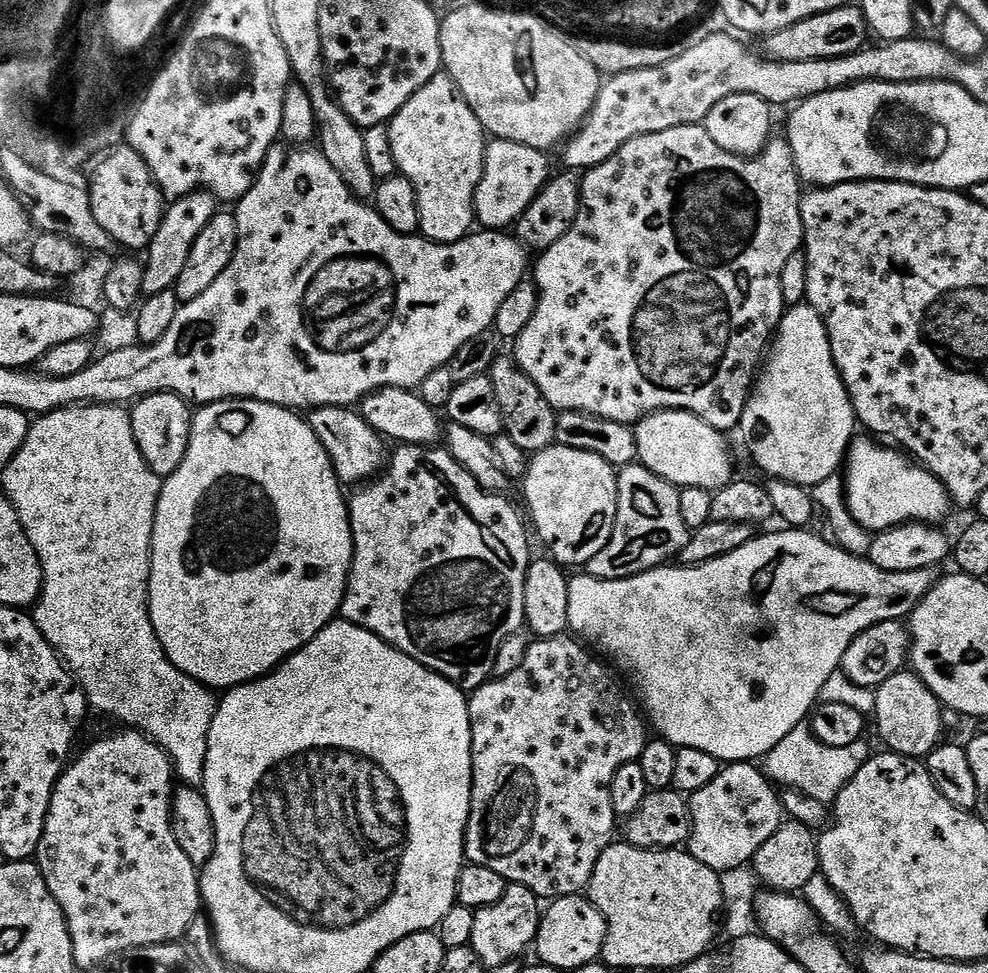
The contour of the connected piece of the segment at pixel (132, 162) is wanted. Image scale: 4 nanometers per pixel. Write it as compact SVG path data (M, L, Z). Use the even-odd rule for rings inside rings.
M115 147L104 157L92 176L92 184L87 185L94 218L119 247L121 244L124 248L147 250L154 234L158 234L160 229L166 207L165 197L146 162L132 148Z

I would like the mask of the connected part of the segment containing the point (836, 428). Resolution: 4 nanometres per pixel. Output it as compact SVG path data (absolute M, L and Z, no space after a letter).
M807 302L791 305L780 319L780 327L774 333L770 351L759 369L748 405L740 419L738 432L744 435L744 444L752 451L753 462L765 472L765 477L801 484L811 490L818 482L826 482L826 478L841 471L857 435L856 428L856 411L844 379L836 368L824 319Z

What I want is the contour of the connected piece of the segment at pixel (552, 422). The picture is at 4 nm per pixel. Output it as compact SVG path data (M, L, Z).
M497 355L487 376L494 382L494 394L498 394L498 406L502 406L504 432L526 454L535 454L556 443L557 411L542 398L542 390L530 382L530 378L516 365L515 355Z

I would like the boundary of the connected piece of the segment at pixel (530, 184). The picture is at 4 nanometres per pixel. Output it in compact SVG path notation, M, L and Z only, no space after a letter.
M509 140L487 141L484 149L484 169L482 178L478 182L478 190L474 198L476 218L479 227L484 230L508 230L520 219L520 215L527 210L538 198L550 179L548 160L543 151L534 146L522 146L522 142Z

